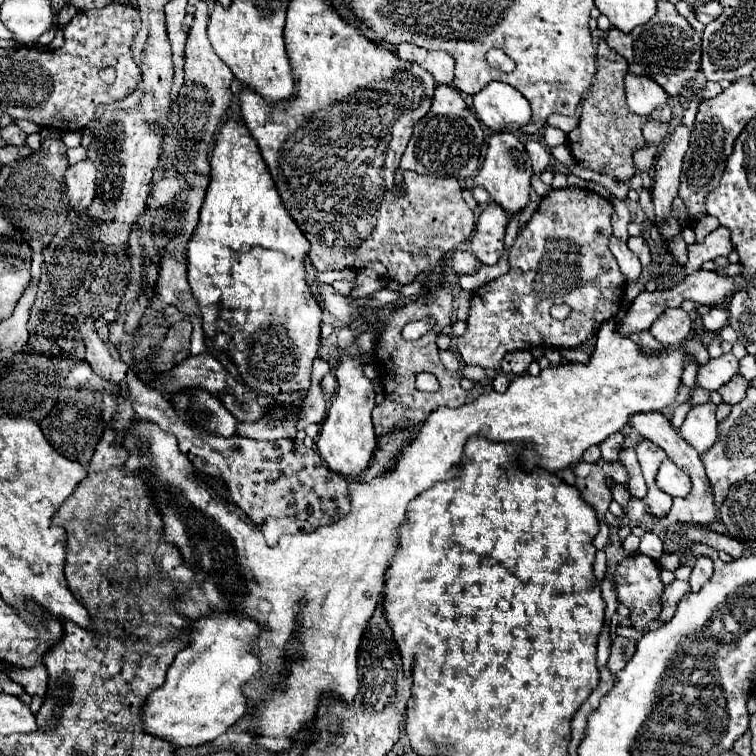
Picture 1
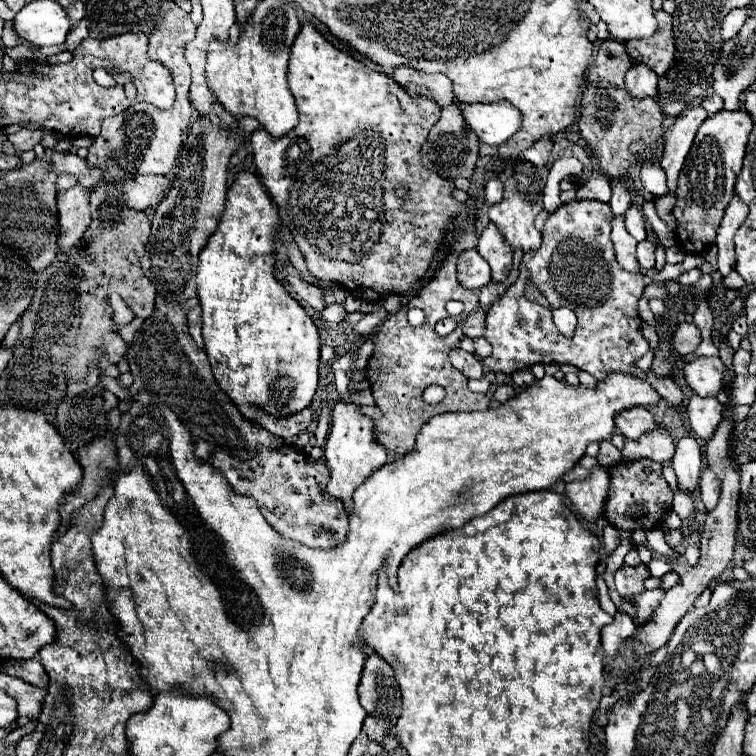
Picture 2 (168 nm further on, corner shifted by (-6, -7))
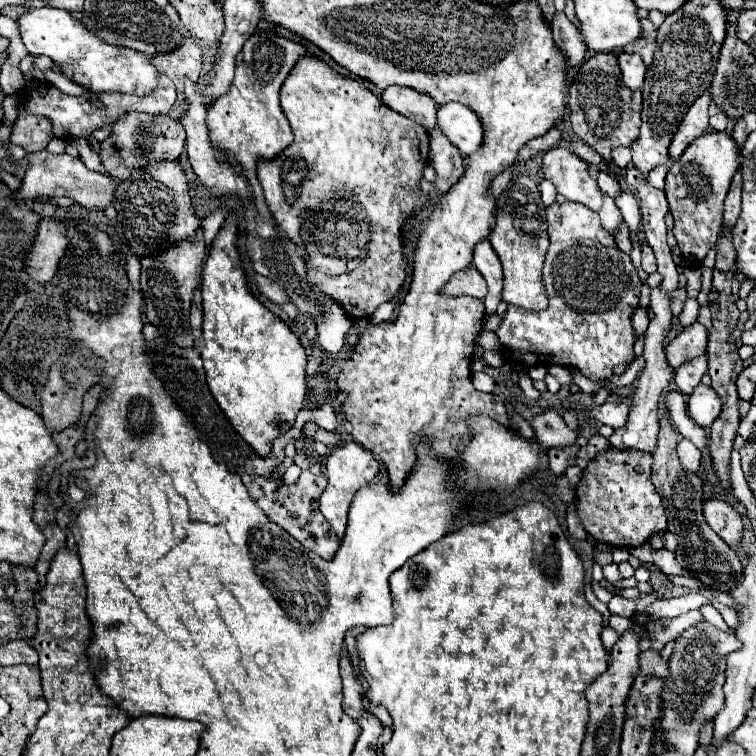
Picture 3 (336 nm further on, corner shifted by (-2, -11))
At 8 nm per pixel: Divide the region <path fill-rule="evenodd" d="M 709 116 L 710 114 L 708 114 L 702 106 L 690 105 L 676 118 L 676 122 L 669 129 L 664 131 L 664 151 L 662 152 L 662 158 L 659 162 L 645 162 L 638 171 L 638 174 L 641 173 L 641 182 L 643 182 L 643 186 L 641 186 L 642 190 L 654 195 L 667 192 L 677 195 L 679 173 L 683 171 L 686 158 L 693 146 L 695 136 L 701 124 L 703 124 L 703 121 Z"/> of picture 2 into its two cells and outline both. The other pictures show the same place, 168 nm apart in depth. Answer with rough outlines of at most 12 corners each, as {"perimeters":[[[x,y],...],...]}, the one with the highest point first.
{"perimeters":[[[688,106],[664,131],[659,161],[669,194],[678,191],[695,136],[710,114]],[[657,161],[642,164],[642,190],[654,195],[668,192]]]}

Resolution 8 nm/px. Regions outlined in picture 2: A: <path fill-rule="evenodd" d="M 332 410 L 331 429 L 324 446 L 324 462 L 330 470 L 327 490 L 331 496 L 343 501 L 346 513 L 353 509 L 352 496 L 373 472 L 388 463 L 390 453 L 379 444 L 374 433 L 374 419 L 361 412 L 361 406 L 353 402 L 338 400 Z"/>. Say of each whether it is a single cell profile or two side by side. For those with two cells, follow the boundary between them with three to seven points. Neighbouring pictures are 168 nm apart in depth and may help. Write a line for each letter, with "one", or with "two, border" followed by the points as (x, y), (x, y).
A: one

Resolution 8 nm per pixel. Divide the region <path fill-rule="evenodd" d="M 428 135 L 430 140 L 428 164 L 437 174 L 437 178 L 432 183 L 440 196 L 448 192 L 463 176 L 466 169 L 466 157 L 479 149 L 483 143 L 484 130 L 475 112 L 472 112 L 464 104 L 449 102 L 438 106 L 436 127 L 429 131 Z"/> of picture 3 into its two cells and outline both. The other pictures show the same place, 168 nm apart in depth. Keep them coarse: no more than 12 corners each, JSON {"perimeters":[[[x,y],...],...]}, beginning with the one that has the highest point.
{"perimeters":[[[464,104],[438,106],[436,127],[463,157],[483,143],[483,125]],[[439,128],[429,131],[428,164],[440,196],[463,176],[463,157]]]}

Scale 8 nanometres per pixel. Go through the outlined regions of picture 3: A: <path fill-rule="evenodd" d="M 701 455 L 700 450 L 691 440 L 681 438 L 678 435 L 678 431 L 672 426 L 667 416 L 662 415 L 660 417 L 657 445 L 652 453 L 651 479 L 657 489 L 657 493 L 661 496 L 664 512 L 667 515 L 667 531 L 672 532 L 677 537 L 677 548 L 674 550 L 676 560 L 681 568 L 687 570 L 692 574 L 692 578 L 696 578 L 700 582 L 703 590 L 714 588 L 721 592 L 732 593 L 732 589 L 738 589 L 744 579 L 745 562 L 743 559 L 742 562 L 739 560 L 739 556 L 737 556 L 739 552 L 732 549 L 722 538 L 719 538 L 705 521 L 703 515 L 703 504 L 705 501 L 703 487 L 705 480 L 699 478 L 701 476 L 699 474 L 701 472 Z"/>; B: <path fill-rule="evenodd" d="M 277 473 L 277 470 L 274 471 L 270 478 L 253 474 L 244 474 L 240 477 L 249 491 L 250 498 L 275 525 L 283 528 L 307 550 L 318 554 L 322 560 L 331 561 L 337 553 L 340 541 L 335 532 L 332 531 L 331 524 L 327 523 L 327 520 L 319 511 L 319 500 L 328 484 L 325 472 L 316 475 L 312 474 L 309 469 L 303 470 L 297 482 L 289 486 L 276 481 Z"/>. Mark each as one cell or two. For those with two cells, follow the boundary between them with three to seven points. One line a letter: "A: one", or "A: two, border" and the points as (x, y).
A: two, border (680, 437), (675, 448), (679, 462), (685, 470), (698, 473)
B: one

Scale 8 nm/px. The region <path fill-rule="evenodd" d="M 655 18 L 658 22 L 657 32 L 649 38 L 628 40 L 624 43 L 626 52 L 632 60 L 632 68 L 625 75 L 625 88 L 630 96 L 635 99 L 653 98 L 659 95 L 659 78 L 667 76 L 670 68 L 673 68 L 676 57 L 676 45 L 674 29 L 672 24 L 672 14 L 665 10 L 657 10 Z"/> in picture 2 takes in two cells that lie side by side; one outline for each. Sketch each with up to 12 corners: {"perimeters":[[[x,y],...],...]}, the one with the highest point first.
{"perimeters":[[[657,10],[654,36],[628,40],[632,64],[664,78],[676,57],[672,14]],[[645,65],[625,75],[635,99],[657,99],[658,76]]]}

